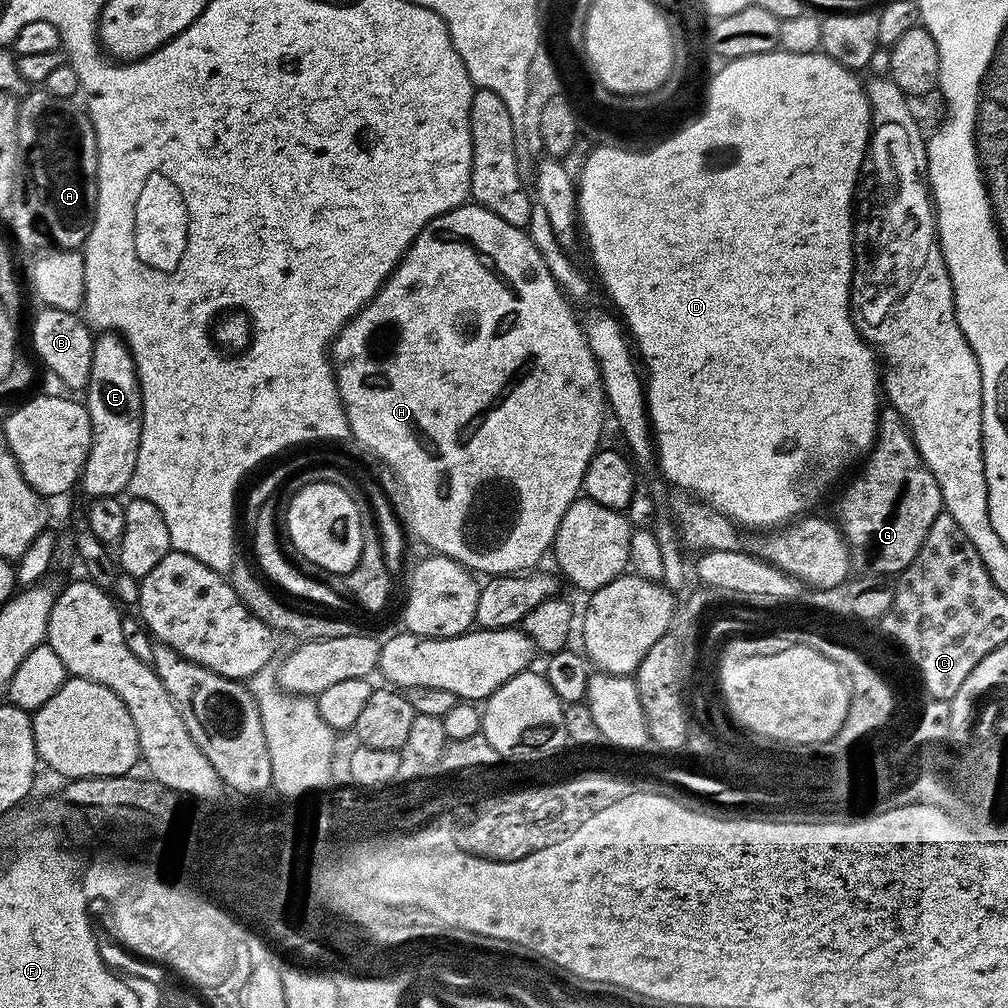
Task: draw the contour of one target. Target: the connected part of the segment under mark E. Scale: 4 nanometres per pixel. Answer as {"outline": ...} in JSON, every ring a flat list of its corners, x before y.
{"outline":[[100,334,92,345,92,370,86,389,86,407,90,426,92,427,92,446,88,461,84,463,84,473,80,475,79,491,84,491,88,498,97,500,107,496,119,497,120,491,128,488,130,478,134,474,134,466,138,462,138,446,142,434,142,390,140,379,136,373,136,363,130,354,128,345,115,334]]}

